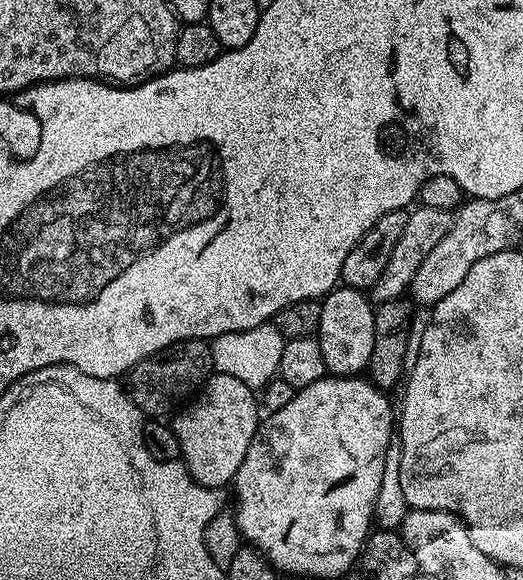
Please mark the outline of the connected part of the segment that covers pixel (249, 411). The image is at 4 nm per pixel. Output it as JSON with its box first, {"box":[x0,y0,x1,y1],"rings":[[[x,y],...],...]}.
{"box":[170,373,261,489],"rings":[[[213,373],[195,398],[175,412],[170,426],[178,437],[180,459],[192,480],[203,487],[224,489],[235,480],[238,465],[242,465],[242,457],[246,457],[261,422],[257,392],[234,377]]]}

